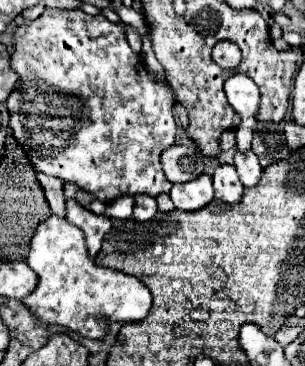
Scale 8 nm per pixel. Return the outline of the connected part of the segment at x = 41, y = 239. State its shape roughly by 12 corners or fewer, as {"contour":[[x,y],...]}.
{"contour":[[50,216],[20,302],[40,326],[116,336],[150,312],[134,276],[96,266],[82,232]]}

